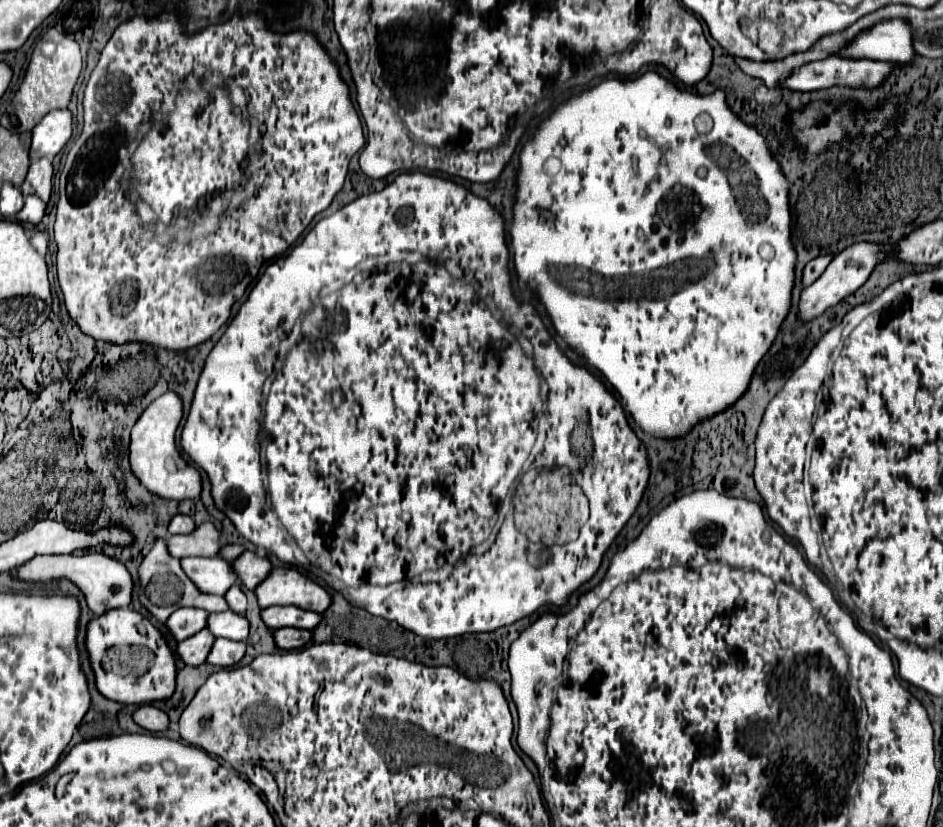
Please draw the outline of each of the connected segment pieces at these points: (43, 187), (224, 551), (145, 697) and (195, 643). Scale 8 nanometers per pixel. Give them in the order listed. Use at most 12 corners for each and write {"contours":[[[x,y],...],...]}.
{"contours":[[[30,158],[24,196],[48,202],[52,192],[53,158]],[[226,544],[220,548],[218,556],[232,562],[244,552],[240,544]],[[140,612],[86,626],[96,690],[120,704],[174,692],[176,664]],[[208,630],[178,642],[176,654],[186,666],[200,666],[214,636]]]}

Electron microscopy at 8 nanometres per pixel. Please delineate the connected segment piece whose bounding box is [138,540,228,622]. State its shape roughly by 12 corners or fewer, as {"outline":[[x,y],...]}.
{"outline":[[166,540],[138,566],[142,606],[158,622],[182,606],[224,612],[166,554]]}

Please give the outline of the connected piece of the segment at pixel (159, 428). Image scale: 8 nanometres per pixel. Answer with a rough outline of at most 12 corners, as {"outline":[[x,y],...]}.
{"outline":[[156,398],[130,434],[130,468],[158,498],[194,500],[200,472],[174,434],[182,400]]}

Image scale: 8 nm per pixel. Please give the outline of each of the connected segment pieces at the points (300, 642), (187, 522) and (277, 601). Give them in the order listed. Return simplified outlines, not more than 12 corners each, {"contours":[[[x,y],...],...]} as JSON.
{"contours":[[[278,628],[274,642],[282,650],[302,648],[312,632]],[[184,514],[174,516],[170,534],[190,534],[194,520]],[[296,568],[256,586],[260,608],[324,612],[330,594]]]}

